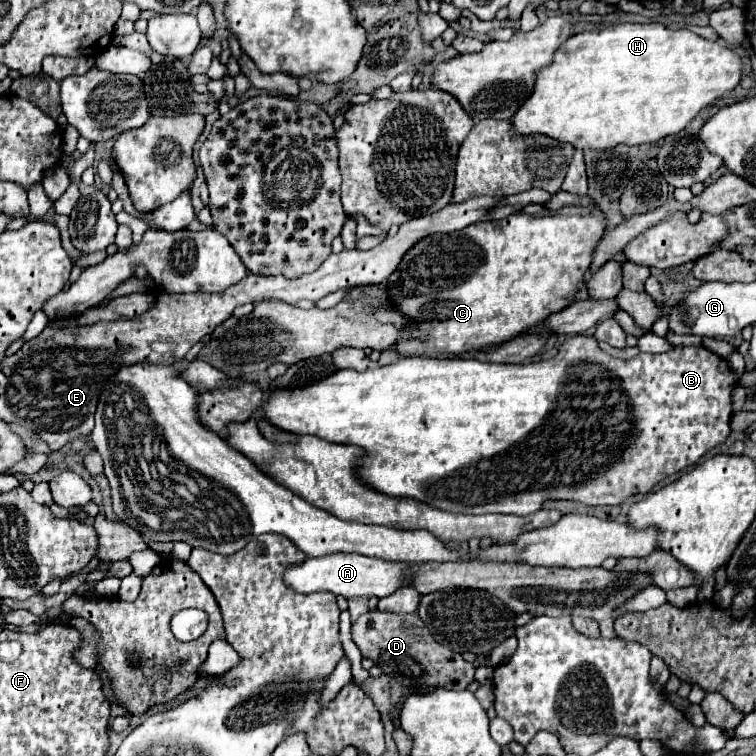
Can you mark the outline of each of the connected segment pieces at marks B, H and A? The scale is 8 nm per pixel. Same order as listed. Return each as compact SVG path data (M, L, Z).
M573 335L561 347L553 359L529 363L529 365L499 365L487 363L477 359L429 359L429 357L401 357L393 365L375 367L367 371L337 371L333 377L327 377L315 385L307 385L303 389L275 389L269 395L263 395L261 389L253 383L239 383L231 389L217 389L201 393L199 397L199 417L203 425L211 431L223 435L227 423L231 421L247 421L253 413L263 413L263 417L279 429L293 431L297 435L311 433L331 443L345 443L345 445L359 445L367 451L367 457L361 465L361 479L371 485L373 489L391 495L391 497L413 497L423 501L431 507L445 509L451 513L513 513L513 515L529 515L541 509L541 505L549 499L565 499L565 501L579 501L583 505L619 505L633 495L649 493L657 483L665 477L679 473L681 469L693 465L699 457L703 457L709 449L725 443L729 437L729 419L733 413L733 389L737 387L735 371L729 363L715 355L713 351L705 349L703 345L689 345L689 347L673 347L661 355L635 355L629 361L615 359L607 355L593 335Z
M623 23L601 31L577 33L567 39L557 49L553 63L539 71L535 93L531 93L511 123L521 135L545 133L575 145L575 149L611 149L619 143L655 143L685 129L701 109L733 91L741 77L741 57L733 49L721 47L717 41L707 41L685 27L669 29L663 23Z
M333 553L323 557L307 557L299 565L289 565L283 573L283 579L293 591L301 595L329 591L333 595L343 595L343 597L359 597L359 595L385 597L395 593L403 585L403 579L407 575L409 569L405 563L391 563L385 559L365 557L359 553Z

